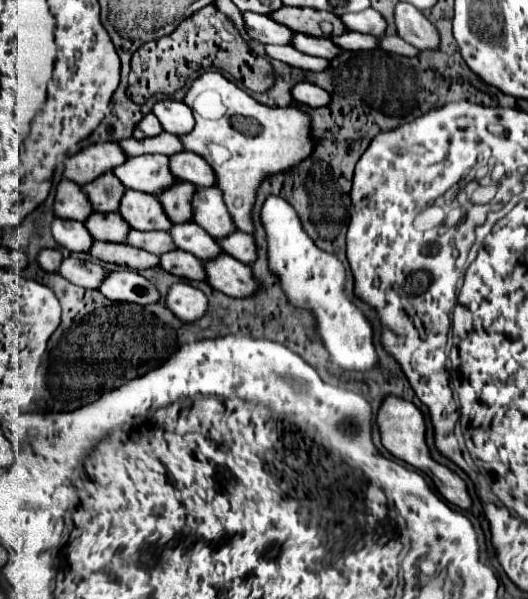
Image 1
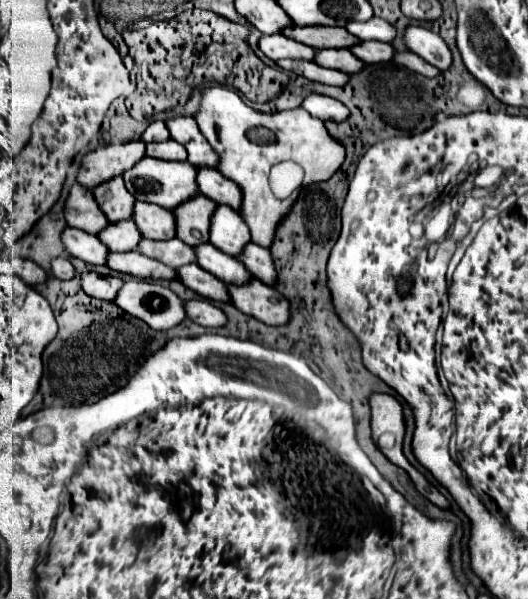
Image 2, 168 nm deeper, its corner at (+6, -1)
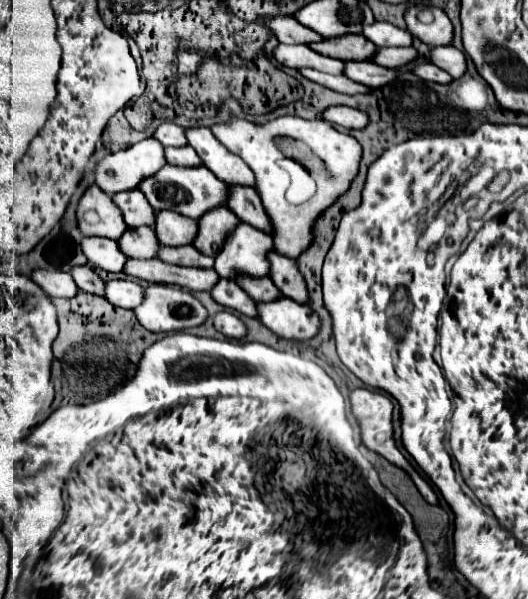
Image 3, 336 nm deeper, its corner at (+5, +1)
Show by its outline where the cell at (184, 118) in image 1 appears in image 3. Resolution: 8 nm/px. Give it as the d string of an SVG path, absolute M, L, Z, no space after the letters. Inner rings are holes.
M186 128L188 144L202 158L204 166L216 174L226 184L244 184L254 186L254 174L244 164L244 160L236 158L236 154L224 150L224 146L214 138L210 128Z

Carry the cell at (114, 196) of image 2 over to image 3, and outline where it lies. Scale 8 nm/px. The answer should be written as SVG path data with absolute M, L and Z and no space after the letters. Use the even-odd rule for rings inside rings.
M126 190L120 194L112 196L114 204L120 208L124 222L130 228L138 228L138 226L152 226L154 220L154 208L148 204L148 200L144 198L144 194L140 190Z

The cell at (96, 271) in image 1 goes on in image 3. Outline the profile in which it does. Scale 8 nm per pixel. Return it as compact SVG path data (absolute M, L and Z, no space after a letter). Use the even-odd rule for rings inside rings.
M108 280L104 282L106 300L120 308L136 308L142 302L142 286L130 280Z

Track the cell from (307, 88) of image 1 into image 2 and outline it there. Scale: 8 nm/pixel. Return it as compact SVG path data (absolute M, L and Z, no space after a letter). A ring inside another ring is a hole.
M319 94L307 96L307 100L303 102L303 108L311 116L315 116L315 118L319 118L323 122L327 122L327 120L345 122L349 118L349 108L347 106L343 106L335 98L327 98L327 96L319 96Z

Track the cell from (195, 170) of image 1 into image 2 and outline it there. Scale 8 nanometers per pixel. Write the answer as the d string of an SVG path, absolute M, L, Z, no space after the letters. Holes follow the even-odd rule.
M199 168L199 190L217 204L227 204L235 212L241 210L241 188L213 168Z

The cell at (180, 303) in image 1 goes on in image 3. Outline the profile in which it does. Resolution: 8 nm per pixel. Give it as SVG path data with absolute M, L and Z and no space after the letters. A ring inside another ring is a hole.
M222 310L222 312L214 314L212 318L214 318L214 328L228 338L242 338L246 334L246 326L232 312Z

